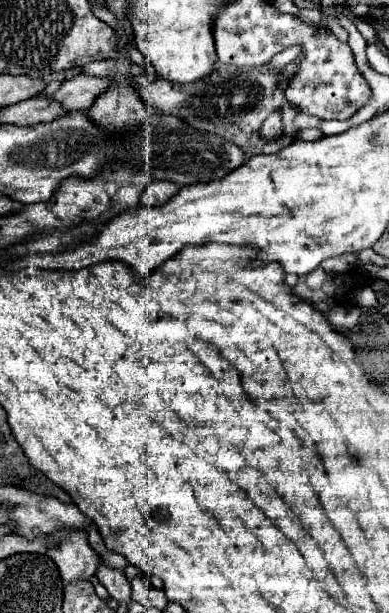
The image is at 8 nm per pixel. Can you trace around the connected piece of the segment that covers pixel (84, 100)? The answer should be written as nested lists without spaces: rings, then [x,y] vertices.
[[[77,75],[73,79],[63,81],[59,91],[51,99],[61,103],[65,111],[67,109],[89,109],[89,105],[93,105],[93,97],[101,93],[101,89],[105,89],[105,81],[109,81],[109,77]]]

